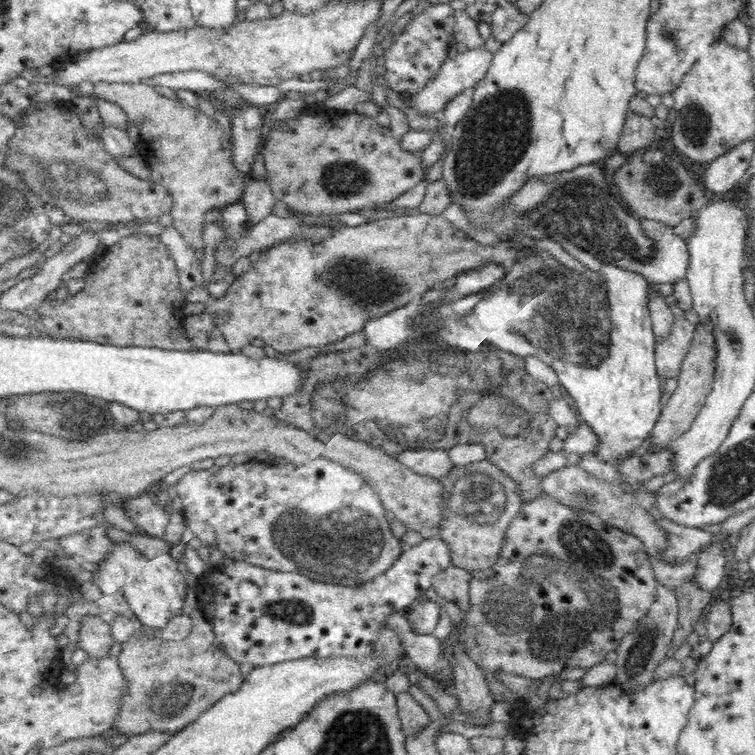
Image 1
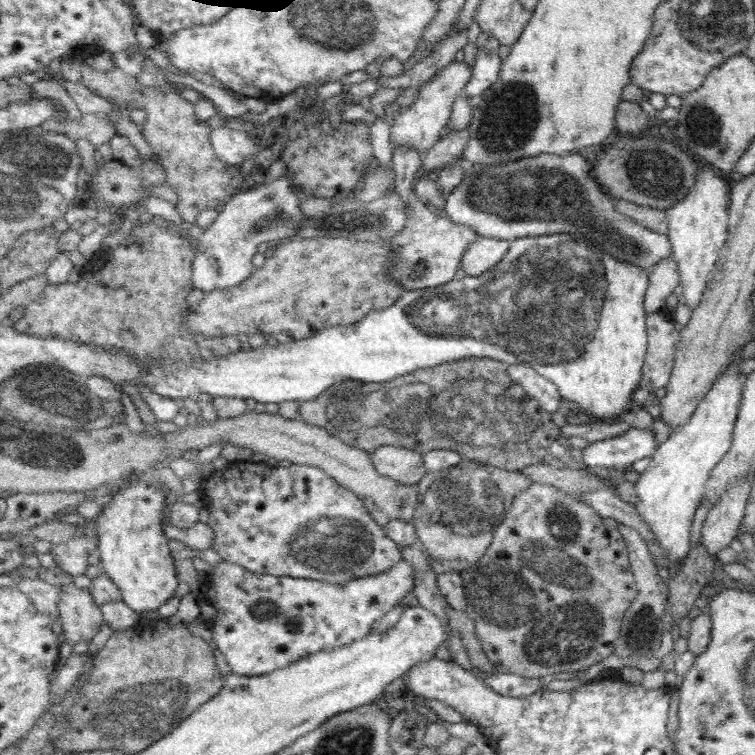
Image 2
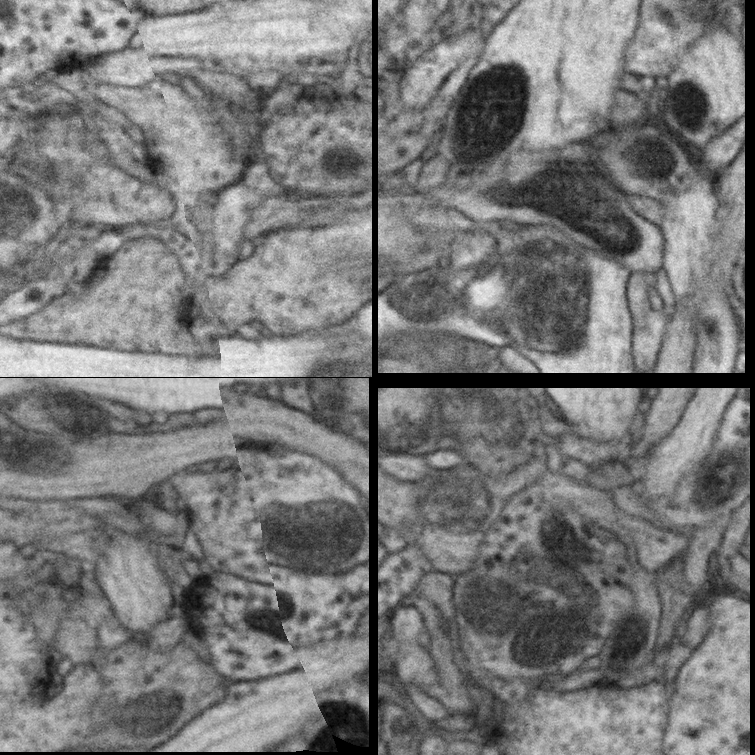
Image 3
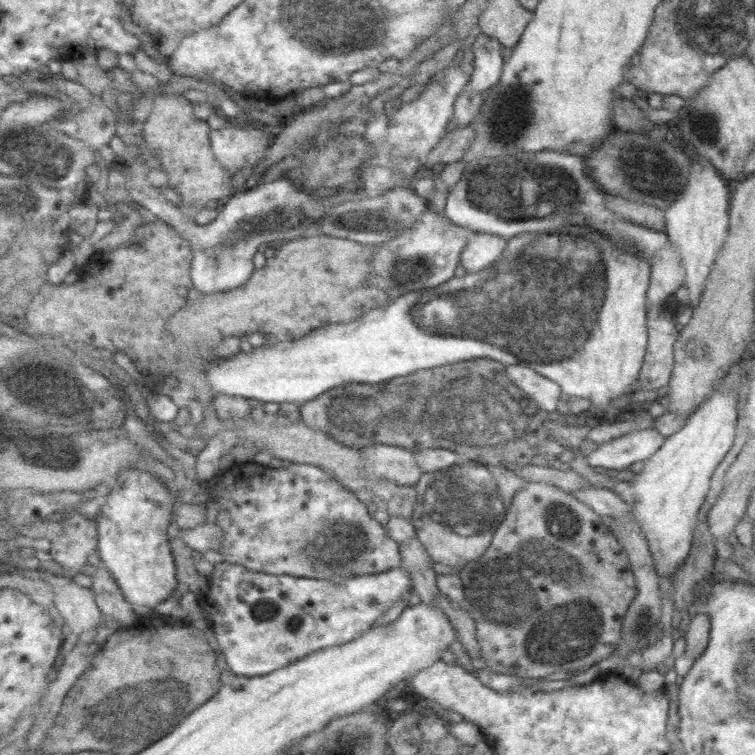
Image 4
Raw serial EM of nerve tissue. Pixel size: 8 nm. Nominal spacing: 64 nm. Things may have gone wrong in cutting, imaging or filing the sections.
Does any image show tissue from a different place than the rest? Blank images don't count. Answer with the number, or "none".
none

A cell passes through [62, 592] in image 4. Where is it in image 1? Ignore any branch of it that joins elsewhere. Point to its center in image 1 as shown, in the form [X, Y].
[95, 636]

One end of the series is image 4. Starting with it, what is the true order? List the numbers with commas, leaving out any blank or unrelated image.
4, 2, 3, 1

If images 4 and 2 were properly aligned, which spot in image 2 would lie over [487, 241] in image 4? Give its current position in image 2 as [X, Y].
[487, 241]

